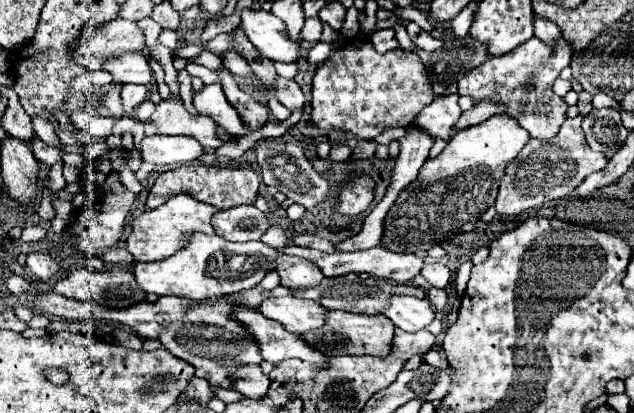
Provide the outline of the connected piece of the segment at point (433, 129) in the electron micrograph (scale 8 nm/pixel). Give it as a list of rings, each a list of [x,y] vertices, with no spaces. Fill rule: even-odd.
[[[458,94],[436,98],[430,106],[422,108],[422,112],[418,114],[416,118],[418,126],[422,126],[422,130],[426,130],[428,134],[434,134],[436,138],[450,140],[450,136],[454,134],[452,126],[462,114],[458,98],[460,98]]]

